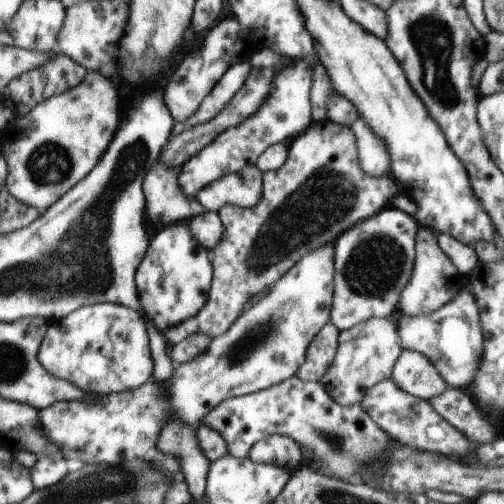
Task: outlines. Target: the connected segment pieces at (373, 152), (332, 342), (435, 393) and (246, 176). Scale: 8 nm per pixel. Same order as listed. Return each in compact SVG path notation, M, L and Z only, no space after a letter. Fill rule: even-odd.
M363 119L356 120L352 124L351 130L356 136L360 166L362 166L364 174L368 174L372 178L380 178L382 174L386 174L388 172L388 154L386 154L384 142L380 142L380 138L376 138L372 128Z
M332 323L326 324L310 342L304 364L295 376L304 382L319 382L330 368L338 348L339 330Z
M403 349L393 366L391 379L404 392L424 400L438 398L448 386L430 360L418 351Z
M254 165L206 184L195 198L206 211L217 212L228 205L253 207L260 203L263 194L264 174Z

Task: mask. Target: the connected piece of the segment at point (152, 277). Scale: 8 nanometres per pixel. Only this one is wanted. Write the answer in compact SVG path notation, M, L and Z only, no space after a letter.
M189 222L162 228L150 243L148 254L136 272L144 318L148 318L162 334L193 319L209 300L213 282L213 257L204 246L194 240Z

